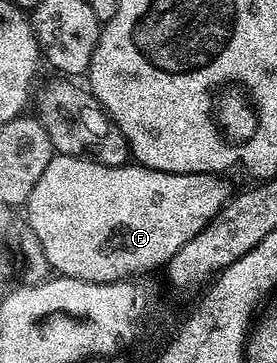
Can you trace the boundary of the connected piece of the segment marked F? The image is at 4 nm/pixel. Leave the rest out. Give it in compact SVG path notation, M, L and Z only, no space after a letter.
M57 153L35 181L23 211L29 214L27 224L39 237L46 261L58 276L88 283L119 283L137 276L139 271L164 268L191 237L221 213L231 198L231 190L221 179L217 173L163 173L133 161L124 167L112 167Z

